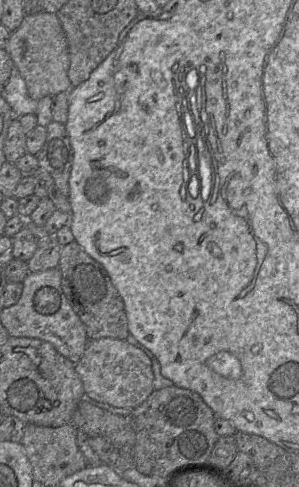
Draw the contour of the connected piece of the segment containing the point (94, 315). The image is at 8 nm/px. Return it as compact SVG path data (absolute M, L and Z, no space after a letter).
M74 240L62 246L58 269L62 290L86 328L89 340L115 338L126 340L130 331L125 305L104 267Z

